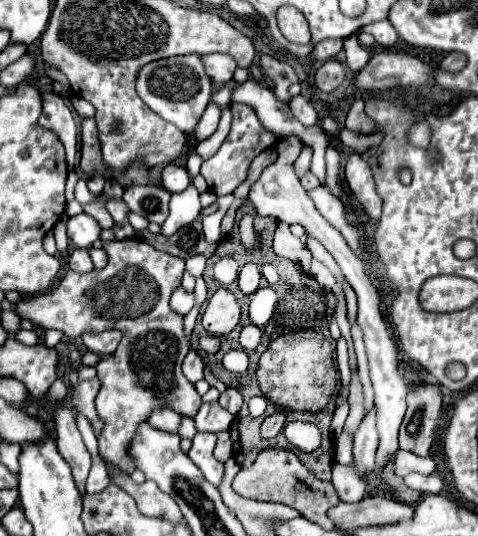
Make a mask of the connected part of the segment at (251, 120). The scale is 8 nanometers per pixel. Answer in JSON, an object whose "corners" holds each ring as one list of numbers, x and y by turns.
{"corners":[[232,103,230,105,230,111,232,111,232,129,228,133,228,137,224,139,224,143,220,145,220,149,202,163,202,177,206,179,208,187,212,193,216,193,218,197,220,195,228,195,228,193,234,193,234,189,246,181,246,175,248,175,248,169,250,169,250,163,254,161,256,155,260,155,262,151,266,149,272,149,276,147,276,143,280,141,272,131,268,131,256,111,250,107,250,105,244,105,244,103]]}

